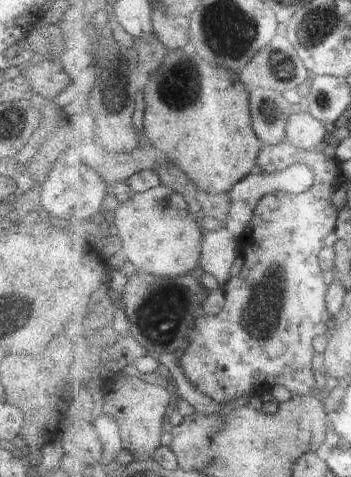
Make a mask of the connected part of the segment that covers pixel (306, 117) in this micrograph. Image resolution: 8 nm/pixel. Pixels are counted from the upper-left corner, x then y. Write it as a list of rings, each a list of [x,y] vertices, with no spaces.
[[[301,111],[290,115],[287,129],[287,143],[295,144],[297,148],[312,151],[317,146],[324,146],[325,135],[329,129],[317,120],[309,111]]]

